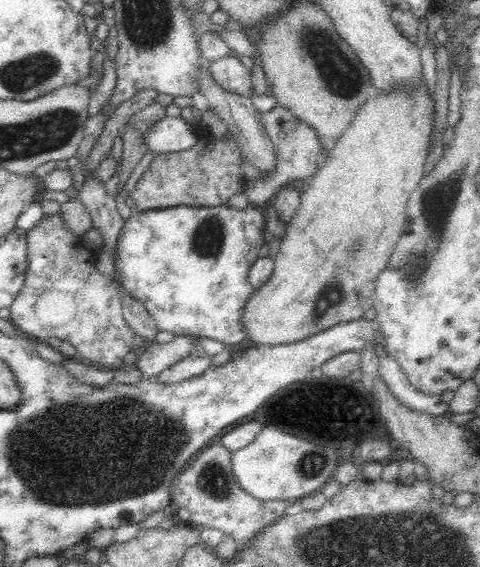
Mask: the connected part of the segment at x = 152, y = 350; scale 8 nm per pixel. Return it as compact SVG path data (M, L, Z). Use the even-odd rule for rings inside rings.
M176 336L170 343L162 344L156 341L145 344L134 362L134 366L141 371L141 379L154 380L173 363L195 353L195 346L200 344L199 338L200 336Z

